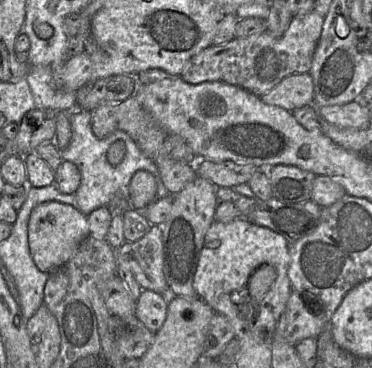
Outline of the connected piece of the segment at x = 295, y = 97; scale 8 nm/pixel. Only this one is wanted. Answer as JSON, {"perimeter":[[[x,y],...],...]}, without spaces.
{"perimeter":[[[309,73],[285,77],[273,89],[262,95],[265,104],[281,107],[287,111],[313,105],[314,85]]]}

